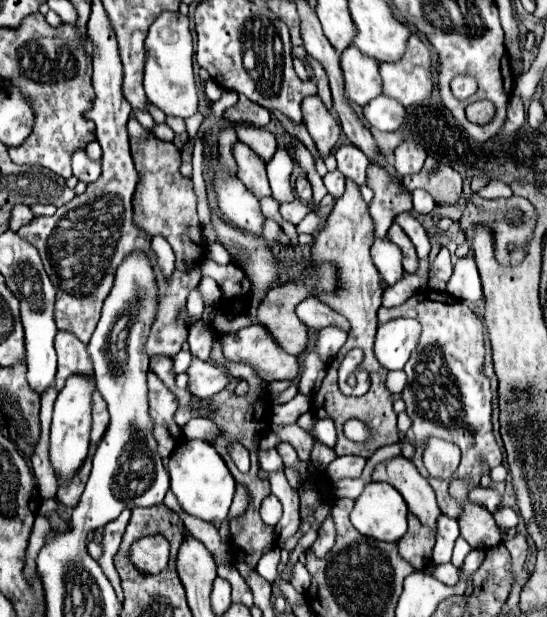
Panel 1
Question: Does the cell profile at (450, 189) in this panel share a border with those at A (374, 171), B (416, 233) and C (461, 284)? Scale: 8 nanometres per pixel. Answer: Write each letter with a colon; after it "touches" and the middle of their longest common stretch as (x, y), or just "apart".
A: touches (404, 187)
B: apart
C: apart

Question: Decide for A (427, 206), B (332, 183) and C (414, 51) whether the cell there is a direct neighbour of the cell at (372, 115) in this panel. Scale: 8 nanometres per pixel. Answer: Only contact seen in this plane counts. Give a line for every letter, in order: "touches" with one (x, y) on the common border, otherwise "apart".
A: apart
B: apart
C: touches (393, 98)

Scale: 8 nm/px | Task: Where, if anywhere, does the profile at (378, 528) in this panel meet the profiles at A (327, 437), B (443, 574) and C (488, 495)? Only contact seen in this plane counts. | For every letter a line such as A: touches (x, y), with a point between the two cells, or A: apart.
A: apart
B: apart
C: apart

